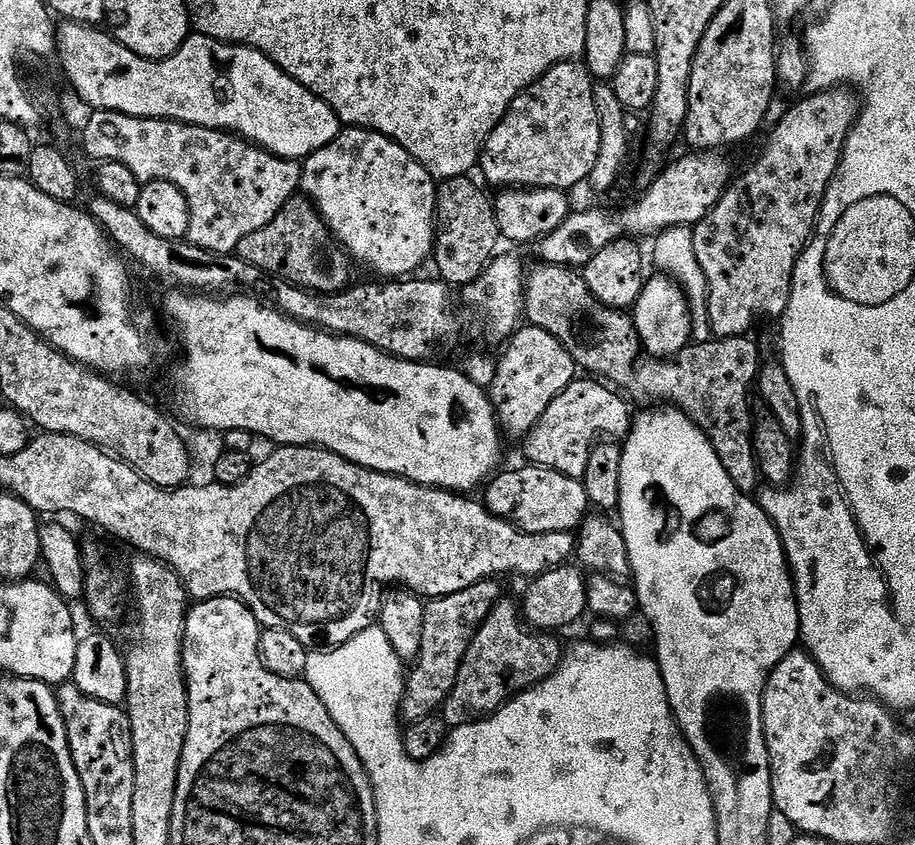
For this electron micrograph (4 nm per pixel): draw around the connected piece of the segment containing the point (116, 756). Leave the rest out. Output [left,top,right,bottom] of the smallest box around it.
[58,682,134,808]

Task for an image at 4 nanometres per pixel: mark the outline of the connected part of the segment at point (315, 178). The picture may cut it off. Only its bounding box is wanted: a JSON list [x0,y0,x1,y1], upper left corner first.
[298,127,434,274]

